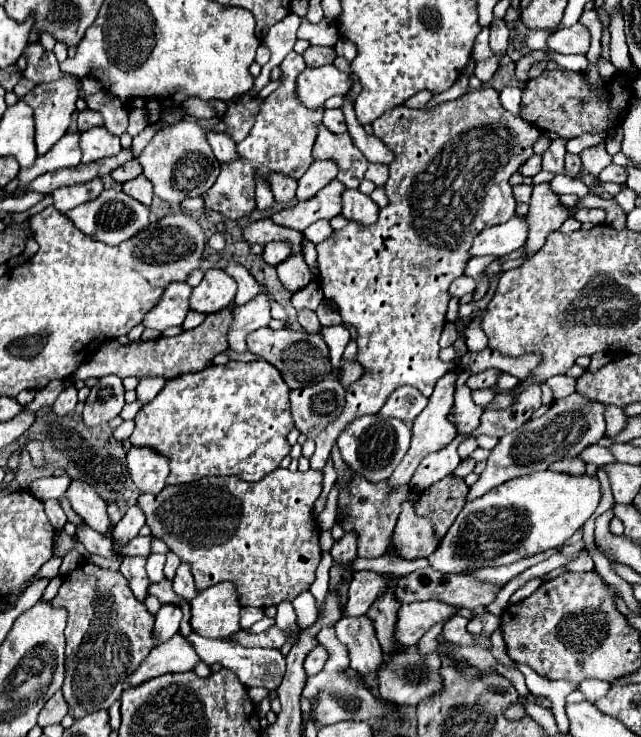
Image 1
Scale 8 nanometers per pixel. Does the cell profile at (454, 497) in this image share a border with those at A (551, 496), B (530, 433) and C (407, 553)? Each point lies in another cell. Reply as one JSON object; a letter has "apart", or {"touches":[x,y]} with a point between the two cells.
{"A":{"touches":[455,518]},"B":{"touches":[466,495]},"C":{"touches":[427,519]}}

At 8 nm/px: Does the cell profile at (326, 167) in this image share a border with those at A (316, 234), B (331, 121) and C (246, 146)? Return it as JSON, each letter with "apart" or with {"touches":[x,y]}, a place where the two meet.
{"A":"apart","B":"apart","C":{"touches":[307,170]}}

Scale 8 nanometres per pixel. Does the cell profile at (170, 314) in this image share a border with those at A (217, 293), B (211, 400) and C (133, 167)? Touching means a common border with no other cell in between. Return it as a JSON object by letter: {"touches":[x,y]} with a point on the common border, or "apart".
{"A":{"touches":[189,298]},"B":"apart","C":"apart"}

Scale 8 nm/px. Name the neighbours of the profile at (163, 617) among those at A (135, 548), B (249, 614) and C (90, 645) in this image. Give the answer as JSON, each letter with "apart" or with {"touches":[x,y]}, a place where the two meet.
{"A":"apart","B":"apart","C":{"touches":[152,629]}}

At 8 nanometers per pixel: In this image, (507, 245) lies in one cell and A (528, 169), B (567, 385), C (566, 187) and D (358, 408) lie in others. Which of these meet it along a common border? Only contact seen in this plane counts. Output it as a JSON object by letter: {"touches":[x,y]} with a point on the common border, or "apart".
{"A":"apart","B":"apart","C":"apart","D":{"touches":[484,229]}}

